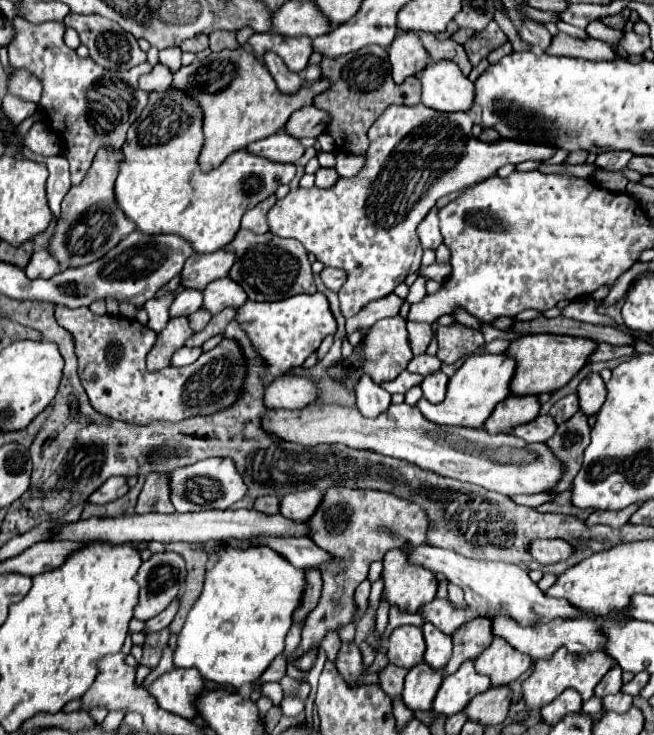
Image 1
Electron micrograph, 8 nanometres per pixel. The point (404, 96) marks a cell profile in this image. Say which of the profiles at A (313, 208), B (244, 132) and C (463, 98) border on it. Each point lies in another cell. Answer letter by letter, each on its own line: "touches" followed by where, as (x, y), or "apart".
A: touches (380, 115)
B: touches (321, 91)
C: touches (419, 89)

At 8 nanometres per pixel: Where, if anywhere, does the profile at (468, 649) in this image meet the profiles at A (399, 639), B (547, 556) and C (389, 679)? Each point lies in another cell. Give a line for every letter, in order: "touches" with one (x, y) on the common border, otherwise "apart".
A: apart
B: apart
C: apart

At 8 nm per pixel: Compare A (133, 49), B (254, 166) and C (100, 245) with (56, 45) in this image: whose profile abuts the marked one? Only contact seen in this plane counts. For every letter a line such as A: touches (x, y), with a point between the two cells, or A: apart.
A: touches (99, 65)
B: touches (134, 120)
C: touches (92, 162)

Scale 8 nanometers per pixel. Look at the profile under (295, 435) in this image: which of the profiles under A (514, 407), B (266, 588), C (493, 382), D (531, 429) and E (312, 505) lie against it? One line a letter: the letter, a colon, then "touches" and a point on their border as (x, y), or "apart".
A: touches (495, 434)
B: apart
C: touches (444, 424)
D: touches (526, 440)
E: apart

